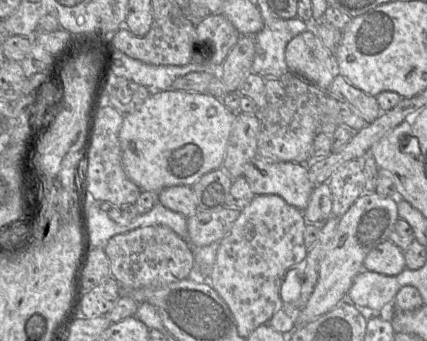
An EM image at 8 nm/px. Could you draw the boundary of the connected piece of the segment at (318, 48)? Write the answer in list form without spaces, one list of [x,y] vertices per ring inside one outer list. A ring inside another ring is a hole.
[[[311,29],[288,42],[285,61],[289,71],[306,78],[324,91],[329,89],[338,74],[335,56]]]

